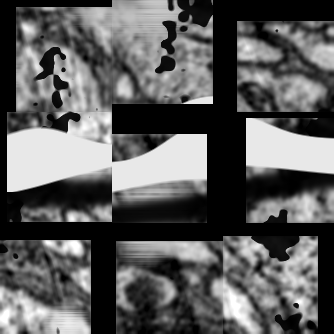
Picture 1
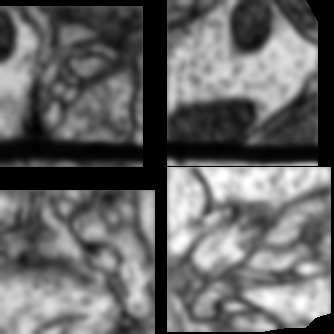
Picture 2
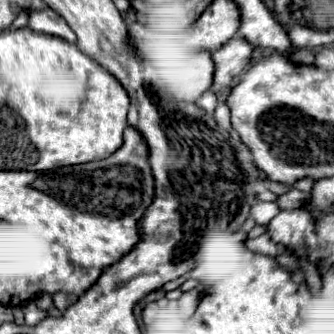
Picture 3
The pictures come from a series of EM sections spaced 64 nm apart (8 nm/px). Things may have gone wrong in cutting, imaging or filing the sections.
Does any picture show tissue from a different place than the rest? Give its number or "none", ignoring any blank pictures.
1

